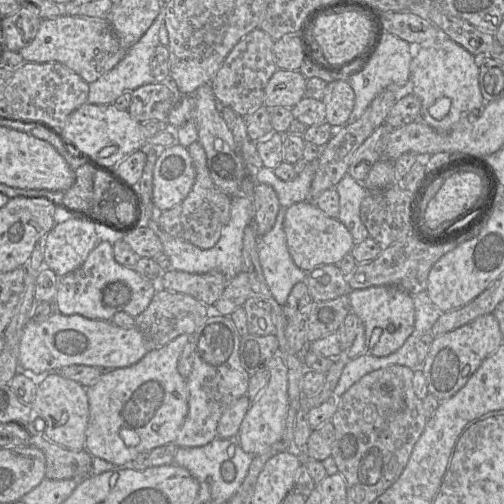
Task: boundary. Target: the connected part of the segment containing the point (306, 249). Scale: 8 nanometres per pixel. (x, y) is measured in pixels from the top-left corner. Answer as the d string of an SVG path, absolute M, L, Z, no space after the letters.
M311 201L289 206L285 211L283 228L290 256L297 267L310 271L316 267L337 264L350 253L355 241L348 229L335 218L325 215Z

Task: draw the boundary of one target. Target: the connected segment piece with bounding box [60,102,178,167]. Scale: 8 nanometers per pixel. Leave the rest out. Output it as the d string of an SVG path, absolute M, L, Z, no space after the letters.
M86 102L68 116L60 131L68 144L98 165L116 167L137 150L177 145L177 129L178 127L167 125L163 132L147 137L142 131L141 123L128 110L118 110L113 104L94 105Z

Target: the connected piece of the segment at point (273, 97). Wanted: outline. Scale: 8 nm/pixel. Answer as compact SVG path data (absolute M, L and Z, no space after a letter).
M278 69L265 87L263 105L293 108L305 97L306 81L299 71Z

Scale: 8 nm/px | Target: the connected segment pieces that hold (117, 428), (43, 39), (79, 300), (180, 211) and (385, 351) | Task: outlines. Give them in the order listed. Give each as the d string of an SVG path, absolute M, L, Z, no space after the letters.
M183 334L162 347L151 347L137 363L123 368L104 371L101 377L86 388L89 420L85 432L85 449L94 457L102 458L116 466L129 464L138 454L174 443L188 413L188 388L186 379L178 372L178 359L190 336Z
M62 15L42 19L33 41L19 52L25 62L62 64L90 84L117 65L127 51L106 18Z
M100 241L79 268L59 277L54 303L56 311L63 315L78 314L88 319L110 321L118 312L138 316L148 307L155 293L154 282L142 278L133 268L117 263L113 244Z
M196 141L187 147L195 170L195 181L187 197L177 206L157 213L157 221L169 235L201 248L212 248L220 239L222 229L230 219L231 198L213 183L202 145Z
M372 286L347 293L351 313L364 323L367 349L377 357L384 357L397 351L412 334L415 325L413 296L401 288Z

